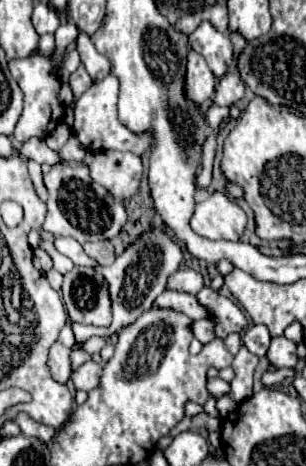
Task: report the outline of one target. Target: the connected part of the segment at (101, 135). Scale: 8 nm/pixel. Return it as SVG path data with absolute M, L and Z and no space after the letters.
M109 74L107 78L95 82L83 98L77 100L75 106L75 136L81 140L85 150L129 150L133 154L143 154L149 150L153 142L153 132L145 130L141 134L131 132L117 118L117 96L119 96L119 80Z

